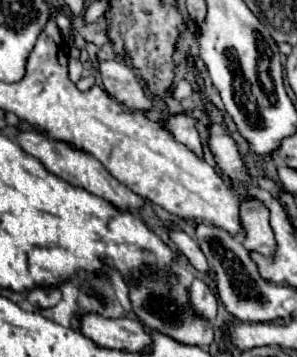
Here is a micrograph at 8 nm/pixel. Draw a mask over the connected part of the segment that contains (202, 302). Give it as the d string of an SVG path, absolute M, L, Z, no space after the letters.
M196 278L192 282L190 296L192 296L192 306L196 308L196 312L204 312L204 316L208 316L208 320L212 320L216 316L216 298L202 280Z

